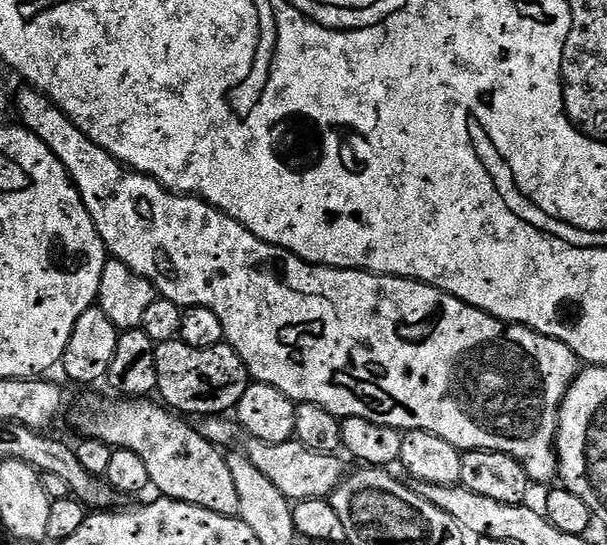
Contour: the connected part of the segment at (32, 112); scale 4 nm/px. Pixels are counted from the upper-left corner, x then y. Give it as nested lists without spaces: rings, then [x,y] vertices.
[[[23,88],[19,94],[18,121],[32,130],[51,149],[53,156],[61,160],[61,164],[75,182],[89,216],[93,216],[93,224],[107,246],[108,255],[121,260],[121,264],[133,268],[133,272],[148,278],[162,297],[173,300],[178,306],[184,308],[204,306],[217,312],[223,325],[226,345],[233,347],[237,356],[245,360],[245,368],[251,373],[254,381],[264,382],[285,392],[285,396],[289,396],[296,404],[300,402],[317,404],[340,420],[361,416],[361,420],[373,420],[373,424],[385,424],[404,432],[408,430],[429,432],[433,436],[441,436],[441,440],[449,440],[449,444],[456,446],[460,452],[496,450],[517,459],[525,468],[532,483],[556,481],[559,455],[555,453],[555,439],[559,437],[559,410],[581,369],[579,359],[564,342],[544,334],[536,334],[527,326],[502,322],[500,318],[494,318],[484,310],[465,304],[465,300],[457,300],[457,296],[446,294],[444,290],[412,278],[371,274],[368,270],[339,270],[335,266],[314,266],[311,262],[298,258],[293,252],[281,249],[280,246],[270,246],[265,240],[253,236],[253,232],[246,230],[237,220],[233,220],[228,214],[222,214],[202,198],[174,193],[162,186],[157,179],[127,169],[109,152],[93,144],[93,140],[89,140],[85,132],[81,132],[81,128],[73,125],[64,110],[58,110],[44,94],[34,88]]]

